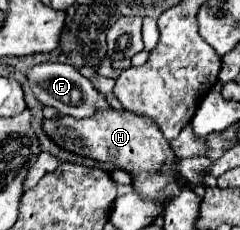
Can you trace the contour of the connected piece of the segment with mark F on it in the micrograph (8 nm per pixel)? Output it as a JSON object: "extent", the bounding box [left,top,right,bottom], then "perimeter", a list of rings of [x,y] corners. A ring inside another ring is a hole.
{"extent":[28,63,110,117],"perimeter":[[[40,63],[36,67],[32,67],[28,73],[28,79],[32,83],[34,95],[50,107],[56,107],[62,115],[72,115],[72,117],[94,117],[96,113],[102,113],[106,109],[110,109],[110,103],[106,99],[106,95],[102,95],[90,79],[86,79],[76,67],[66,65],[66,63]]]}

